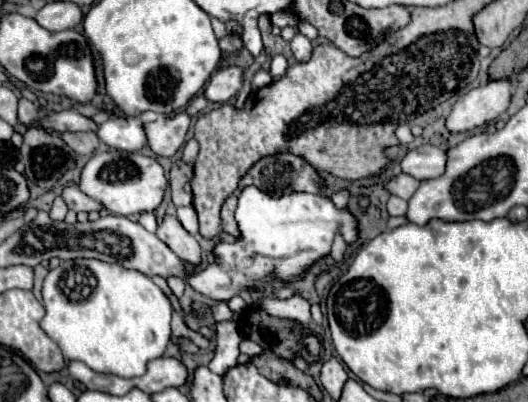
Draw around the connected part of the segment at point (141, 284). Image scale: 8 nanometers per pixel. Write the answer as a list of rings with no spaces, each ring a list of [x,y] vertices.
[[[67,260],[49,270],[43,282],[45,318],[41,328],[57,342],[67,360],[79,360],[95,372],[117,376],[141,376],[147,364],[163,356],[171,340],[171,302],[153,280],[137,270],[127,270],[121,264],[107,264],[101,260]]]

